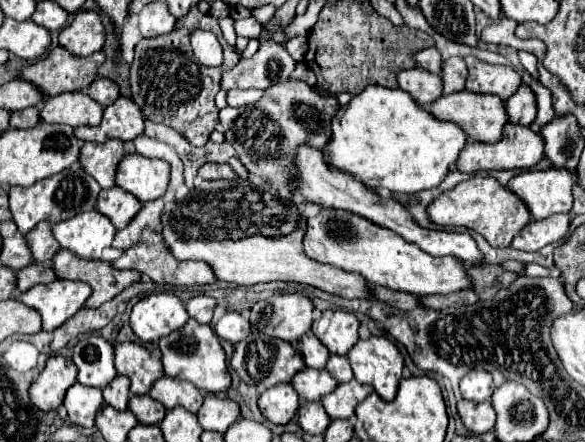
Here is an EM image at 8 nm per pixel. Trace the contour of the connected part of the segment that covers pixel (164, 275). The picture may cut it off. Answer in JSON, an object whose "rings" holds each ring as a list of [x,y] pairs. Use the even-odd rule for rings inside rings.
{"rings":[[[165,241],[157,245],[137,243],[127,249],[117,261],[113,261],[115,269],[135,269],[147,275],[155,283],[167,285],[205,285],[215,283],[213,269],[201,261],[177,261]]]}

